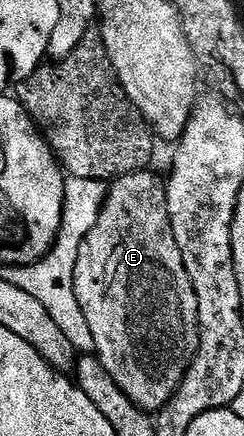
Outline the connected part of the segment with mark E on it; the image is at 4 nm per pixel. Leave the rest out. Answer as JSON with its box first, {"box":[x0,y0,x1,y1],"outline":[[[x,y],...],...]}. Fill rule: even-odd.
{"box":[73,171,197,411],"outline":[[[142,171],[123,175],[108,186],[105,194],[105,202],[99,211],[99,219],[95,219],[95,227],[83,239],[83,247],[79,247],[79,259],[75,259],[75,283],[73,284],[75,299],[83,311],[83,319],[91,326],[91,339],[95,339],[95,356],[101,362],[103,368],[111,375],[117,386],[127,395],[131,403],[137,408],[146,411],[160,411],[169,404],[175,391],[181,385],[185,372],[189,370],[189,364],[193,361],[193,354],[197,351],[197,300],[191,279],[187,275],[187,267],[183,267],[183,255],[179,255],[179,243],[175,243],[175,235],[171,231],[171,219],[167,211],[167,199],[165,198],[165,185],[153,174],[153,171]]]}

